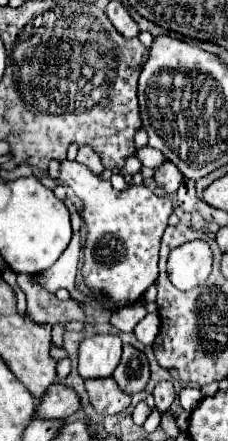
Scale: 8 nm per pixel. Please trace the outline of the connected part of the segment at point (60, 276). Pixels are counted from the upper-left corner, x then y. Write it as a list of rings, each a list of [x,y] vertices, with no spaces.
[[[76,231],[72,235],[72,241],[68,245],[68,249],[62,253],[62,257],[44,273],[38,275],[38,283],[54,293],[60,287],[68,289],[71,298],[77,301],[90,302],[90,298],[80,292],[75,286],[76,271],[78,271],[78,259],[80,259],[80,251],[82,251],[82,233]]]

